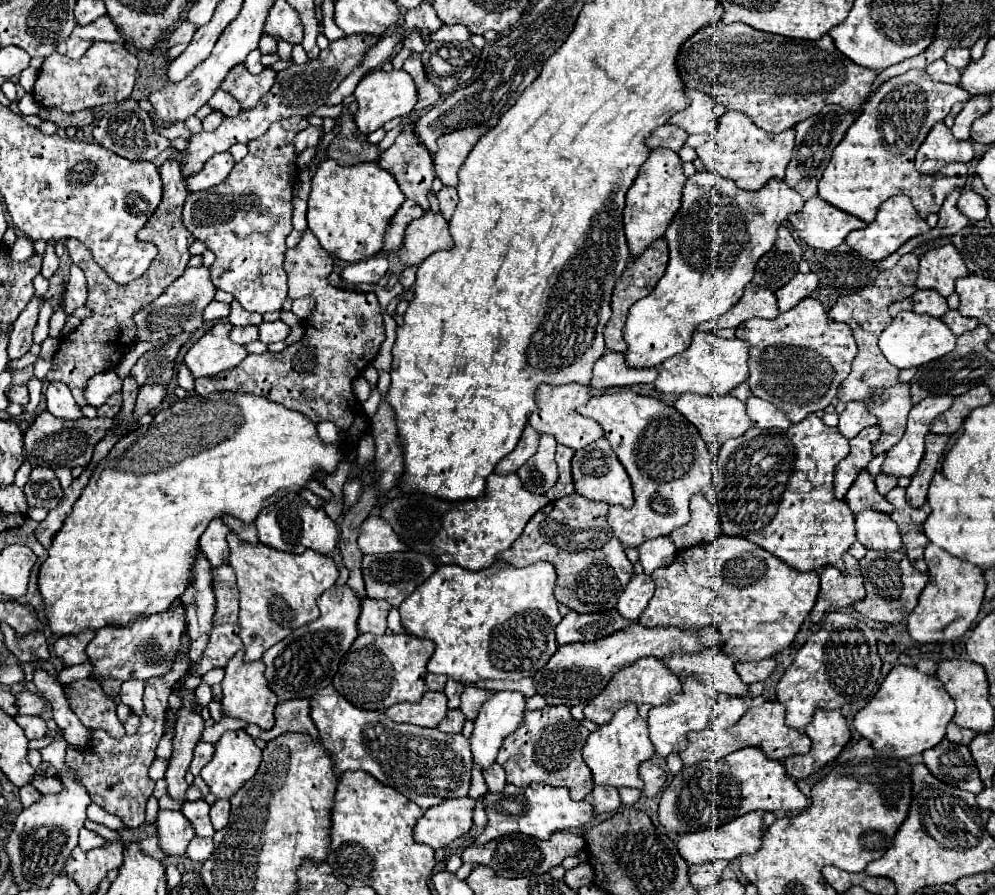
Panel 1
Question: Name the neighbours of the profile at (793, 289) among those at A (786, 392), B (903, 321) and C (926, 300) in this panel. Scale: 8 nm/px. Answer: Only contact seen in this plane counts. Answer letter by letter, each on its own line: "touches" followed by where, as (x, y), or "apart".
A: touches (796, 304)
B: apart
C: apart

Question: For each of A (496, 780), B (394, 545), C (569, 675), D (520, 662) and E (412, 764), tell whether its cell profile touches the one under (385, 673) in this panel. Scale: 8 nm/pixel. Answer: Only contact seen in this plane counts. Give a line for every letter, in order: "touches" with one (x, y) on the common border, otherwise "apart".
A: apart
B: apart
C: apart
D: touches (428, 639)
E: touches (352, 703)

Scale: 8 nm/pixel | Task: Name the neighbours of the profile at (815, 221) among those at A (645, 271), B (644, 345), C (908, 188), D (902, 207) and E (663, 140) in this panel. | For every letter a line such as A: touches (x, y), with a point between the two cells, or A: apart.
A: apart
B: touches (795, 211)
C: touches (842, 209)
D: touches (852, 230)
E: apart

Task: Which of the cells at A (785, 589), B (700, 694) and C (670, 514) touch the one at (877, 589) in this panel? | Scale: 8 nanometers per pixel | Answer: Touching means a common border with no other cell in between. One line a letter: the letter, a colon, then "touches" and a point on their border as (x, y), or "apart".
A: apart
B: apart
C: apart

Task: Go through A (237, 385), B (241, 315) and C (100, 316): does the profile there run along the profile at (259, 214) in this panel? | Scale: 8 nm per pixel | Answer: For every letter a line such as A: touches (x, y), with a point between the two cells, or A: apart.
A: touches (285, 272)
B: touches (247, 309)
C: touches (182, 219)

